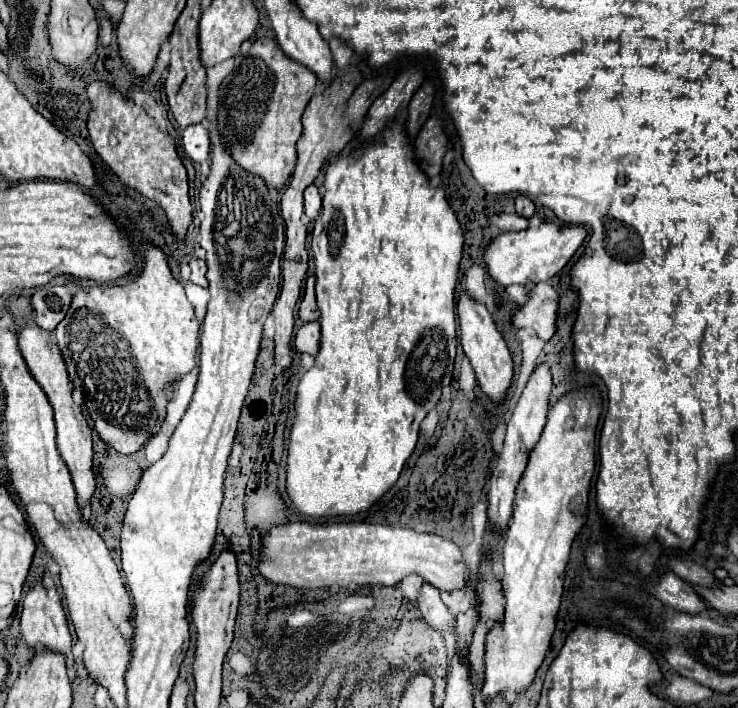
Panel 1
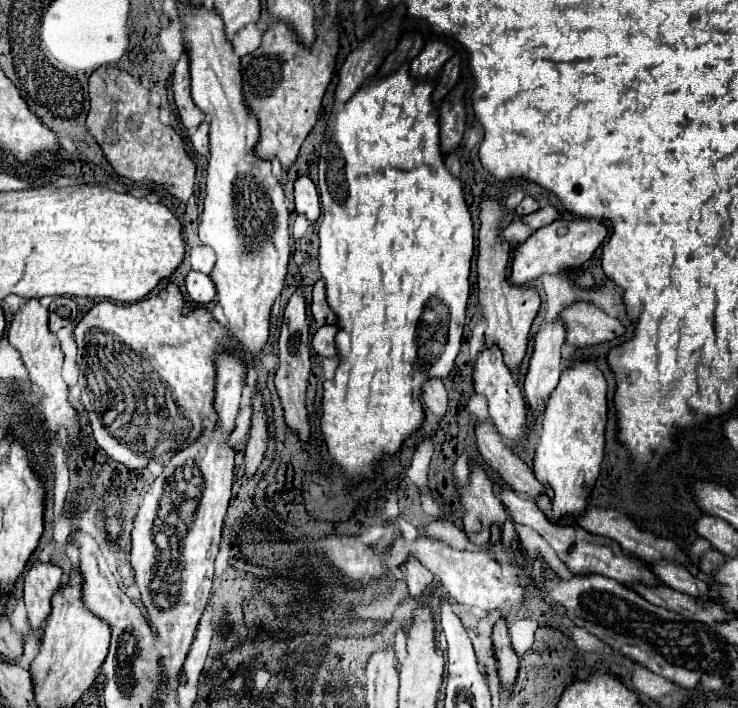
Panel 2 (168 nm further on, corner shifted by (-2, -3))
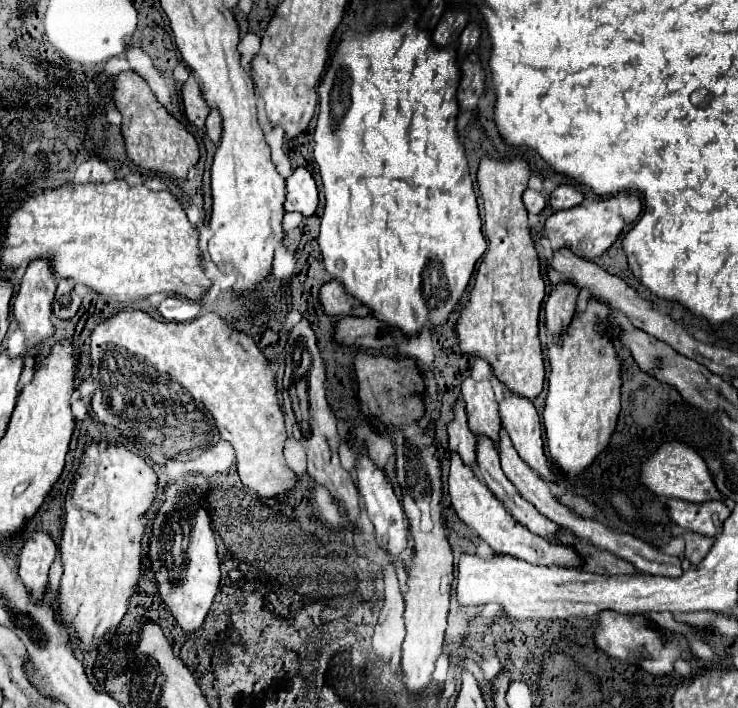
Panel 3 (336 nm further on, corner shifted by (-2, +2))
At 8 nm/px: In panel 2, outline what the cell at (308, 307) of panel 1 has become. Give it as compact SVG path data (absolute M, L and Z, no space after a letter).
M317 280L315 286L313 286L313 306L311 306L311 312L313 312L313 318L315 318L315 322L319 326L335 324L337 322L337 316L331 312L329 304L327 304L325 282L323 280Z

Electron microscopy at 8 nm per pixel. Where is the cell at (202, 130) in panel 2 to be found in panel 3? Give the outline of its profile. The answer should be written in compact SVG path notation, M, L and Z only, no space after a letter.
M211 109L207 121L205 121L205 135L209 137L211 143L219 143L219 135L221 135L221 119L219 119L219 111Z

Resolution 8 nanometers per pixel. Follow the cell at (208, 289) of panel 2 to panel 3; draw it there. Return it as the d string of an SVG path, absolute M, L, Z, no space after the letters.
M171 295L159 303L159 311L167 321L191 321L203 309L203 301L187 301L179 295Z

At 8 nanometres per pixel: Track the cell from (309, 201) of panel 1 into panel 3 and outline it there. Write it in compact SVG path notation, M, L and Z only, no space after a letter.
M299 167L287 179L287 201L285 211L299 211L305 217L315 213L319 203L319 192L313 175Z

